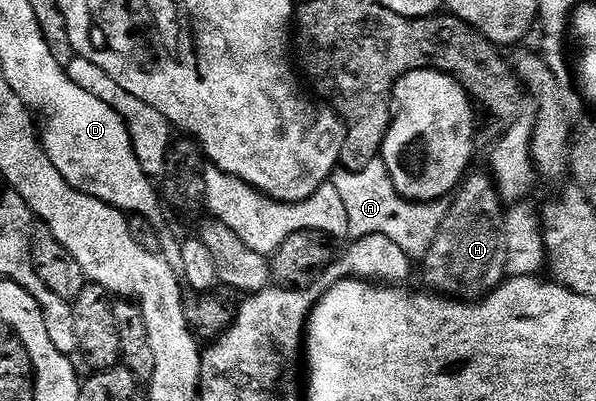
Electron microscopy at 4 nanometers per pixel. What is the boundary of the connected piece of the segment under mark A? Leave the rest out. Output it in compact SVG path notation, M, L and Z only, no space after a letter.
M380 159L372 161L358 173L334 172L331 184L335 191L339 191L339 199L343 201L350 238L379 235L384 241L391 242L396 249L403 250L411 259L424 257L445 219L447 205L444 200L422 203L400 197L385 169L385 162Z

